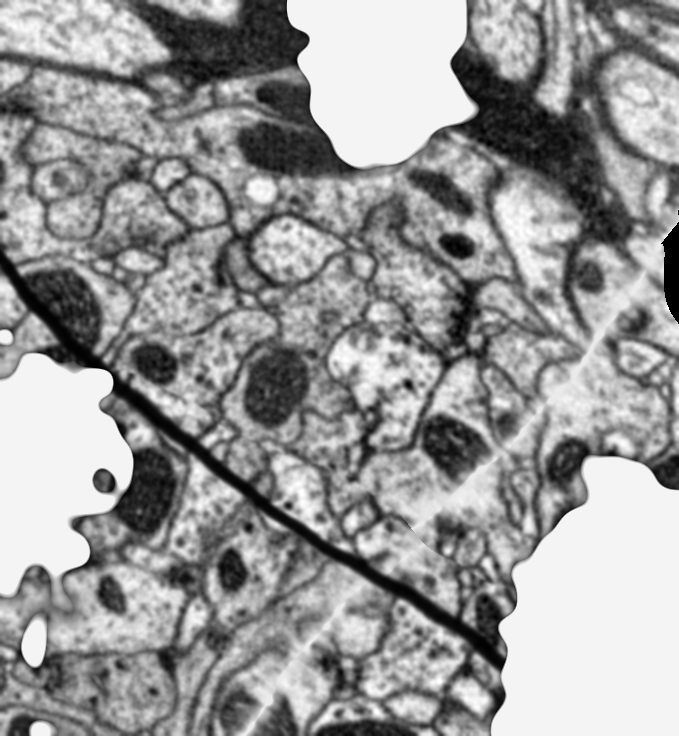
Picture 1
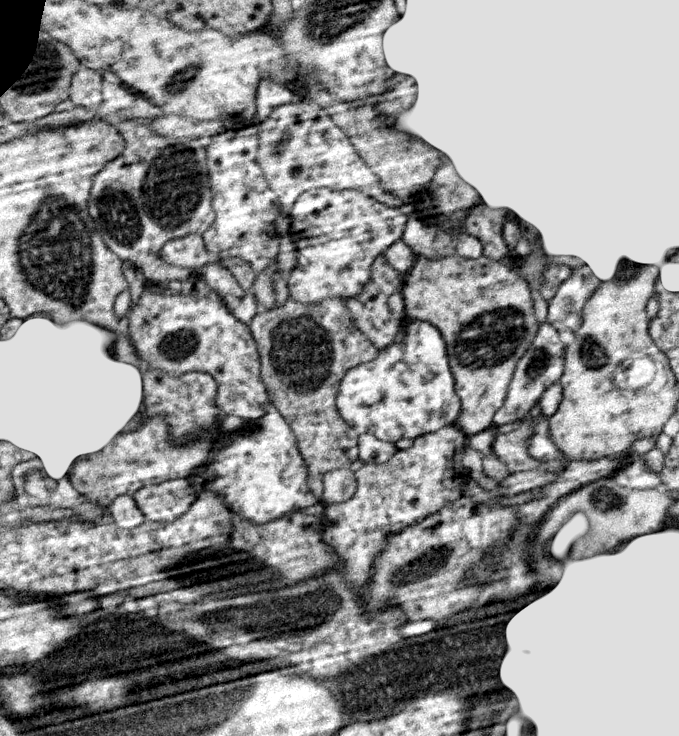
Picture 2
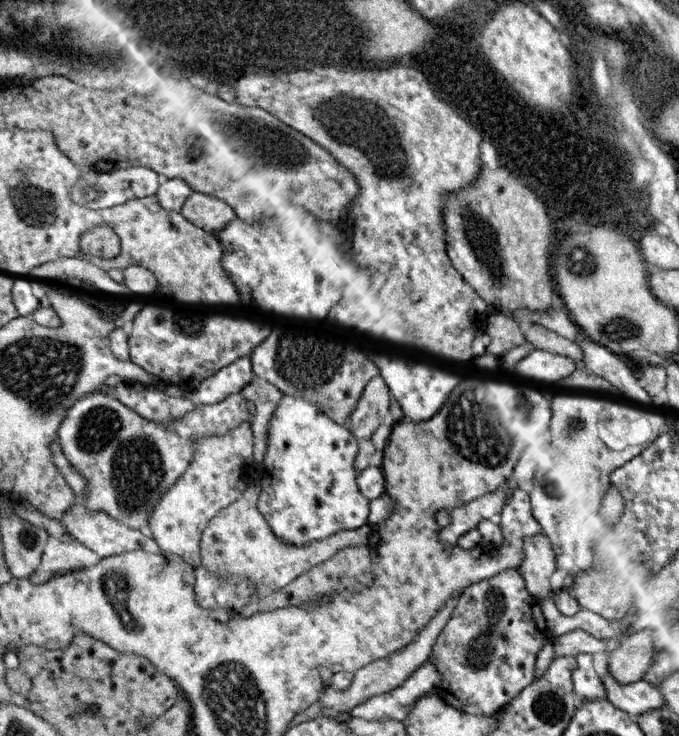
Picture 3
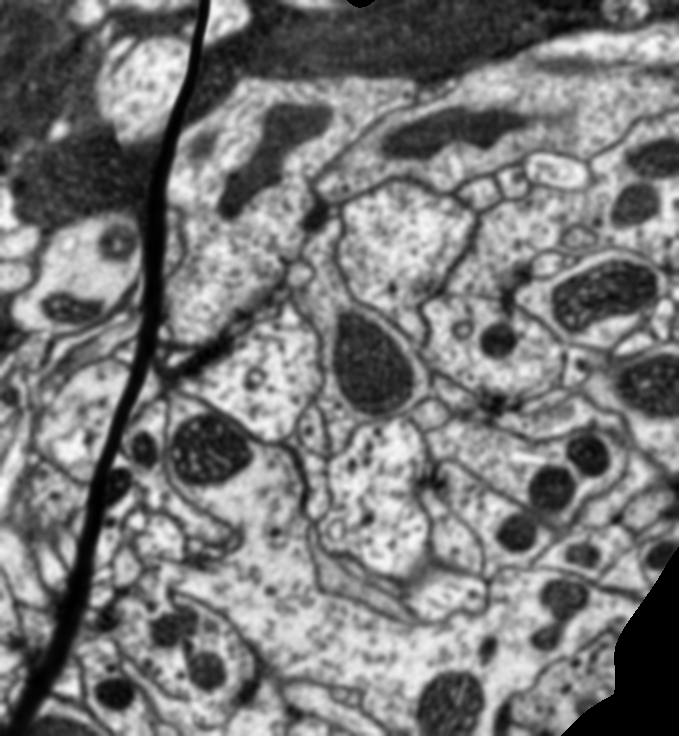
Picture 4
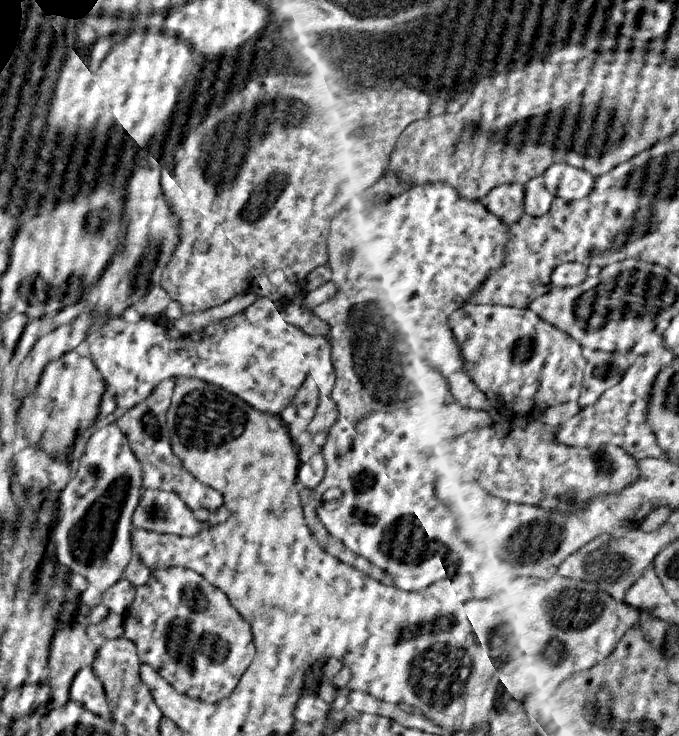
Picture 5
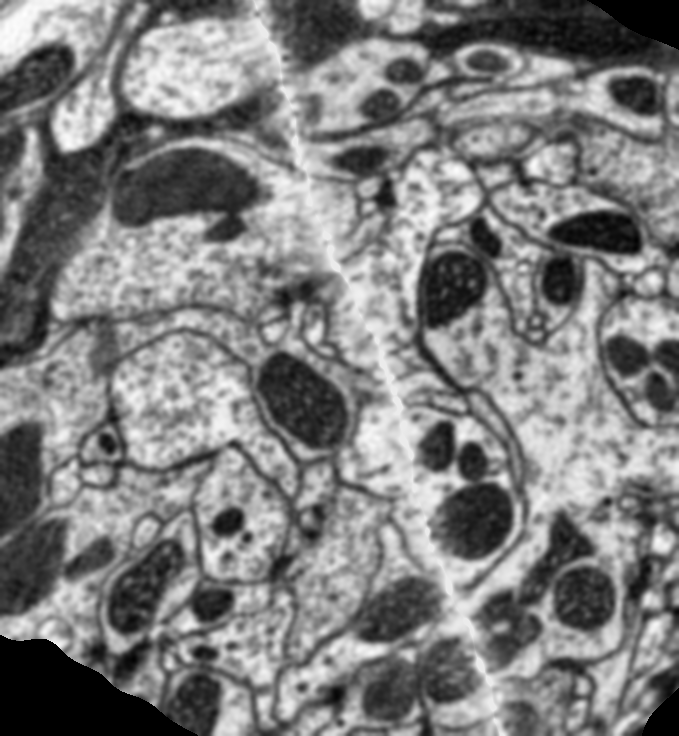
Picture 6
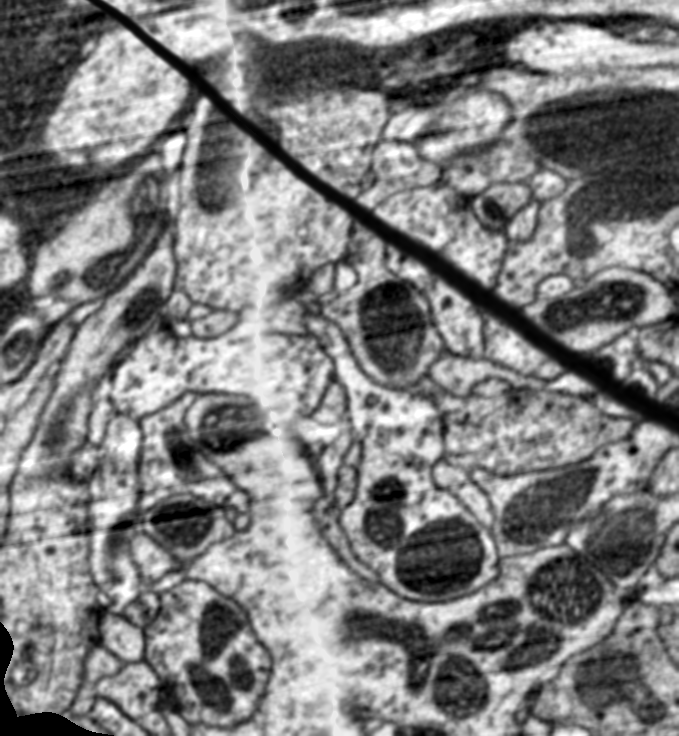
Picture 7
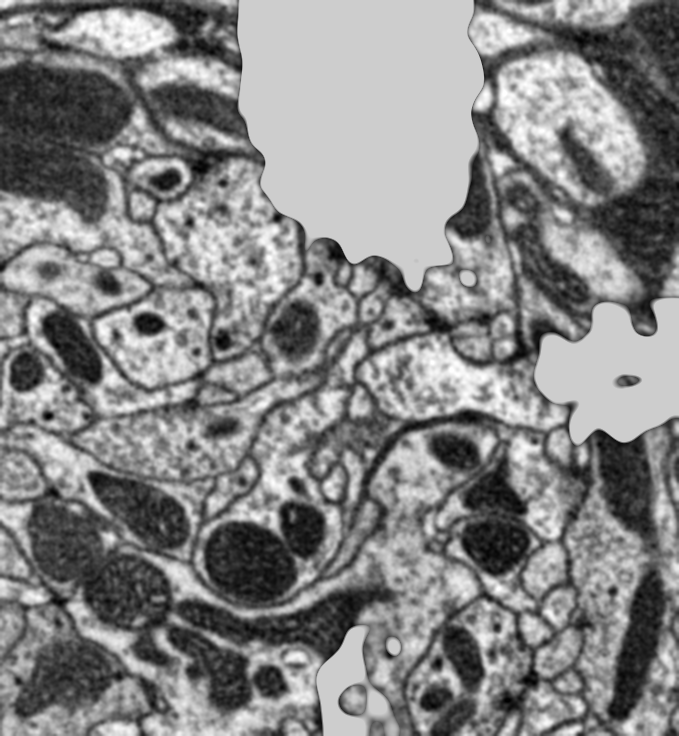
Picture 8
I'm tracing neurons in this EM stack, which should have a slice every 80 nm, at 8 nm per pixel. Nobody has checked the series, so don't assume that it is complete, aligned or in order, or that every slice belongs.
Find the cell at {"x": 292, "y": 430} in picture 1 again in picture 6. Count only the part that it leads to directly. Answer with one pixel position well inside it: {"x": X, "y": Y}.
{"x": 311, "y": 402}

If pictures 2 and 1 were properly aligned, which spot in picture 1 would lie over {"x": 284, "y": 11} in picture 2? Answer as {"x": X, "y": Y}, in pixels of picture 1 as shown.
{"x": 189, "y": 696}

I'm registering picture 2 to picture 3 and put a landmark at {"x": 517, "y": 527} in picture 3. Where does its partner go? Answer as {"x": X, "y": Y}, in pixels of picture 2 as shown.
{"x": 548, "y": 261}

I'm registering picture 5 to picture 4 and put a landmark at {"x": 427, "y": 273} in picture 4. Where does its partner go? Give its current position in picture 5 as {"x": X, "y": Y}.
{"x": 445, "y": 284}

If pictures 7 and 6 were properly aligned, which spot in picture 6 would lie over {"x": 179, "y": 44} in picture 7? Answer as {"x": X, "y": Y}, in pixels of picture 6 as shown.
{"x": 108, "y": 103}

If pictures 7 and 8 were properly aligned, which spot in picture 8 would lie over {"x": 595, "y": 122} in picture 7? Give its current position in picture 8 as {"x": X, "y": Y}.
{"x": 77, "y": 101}

